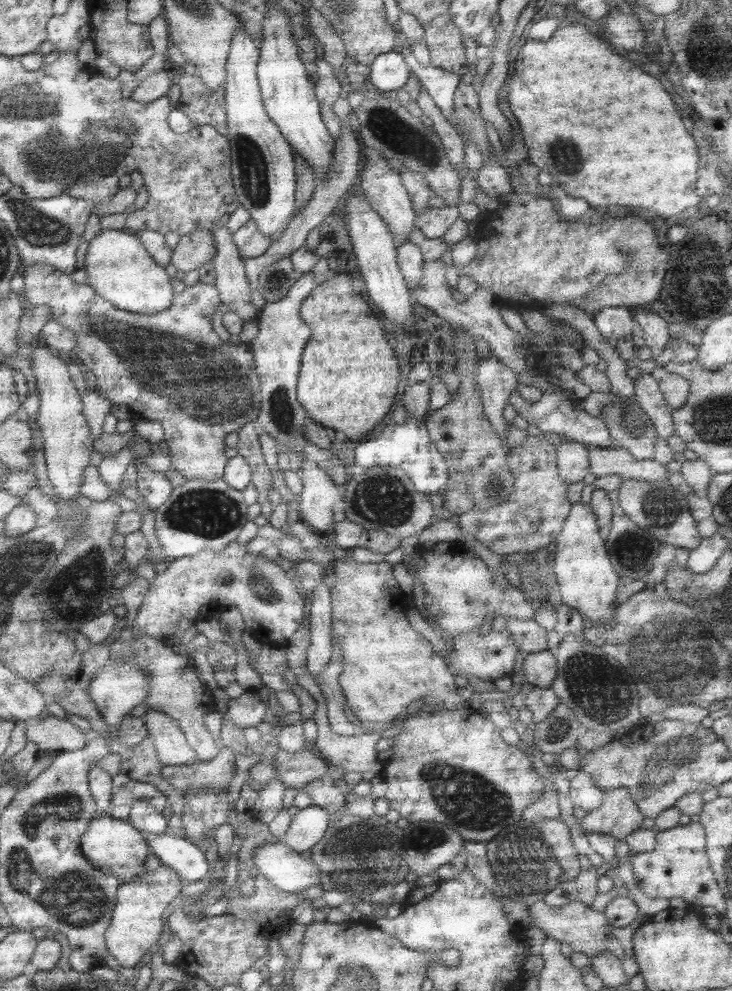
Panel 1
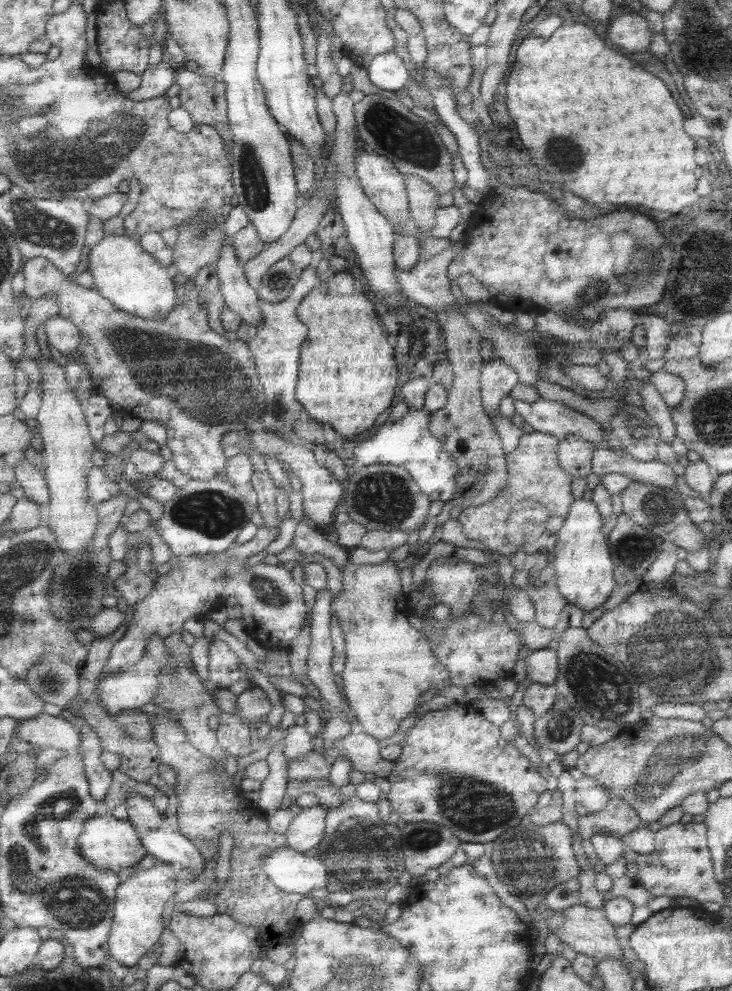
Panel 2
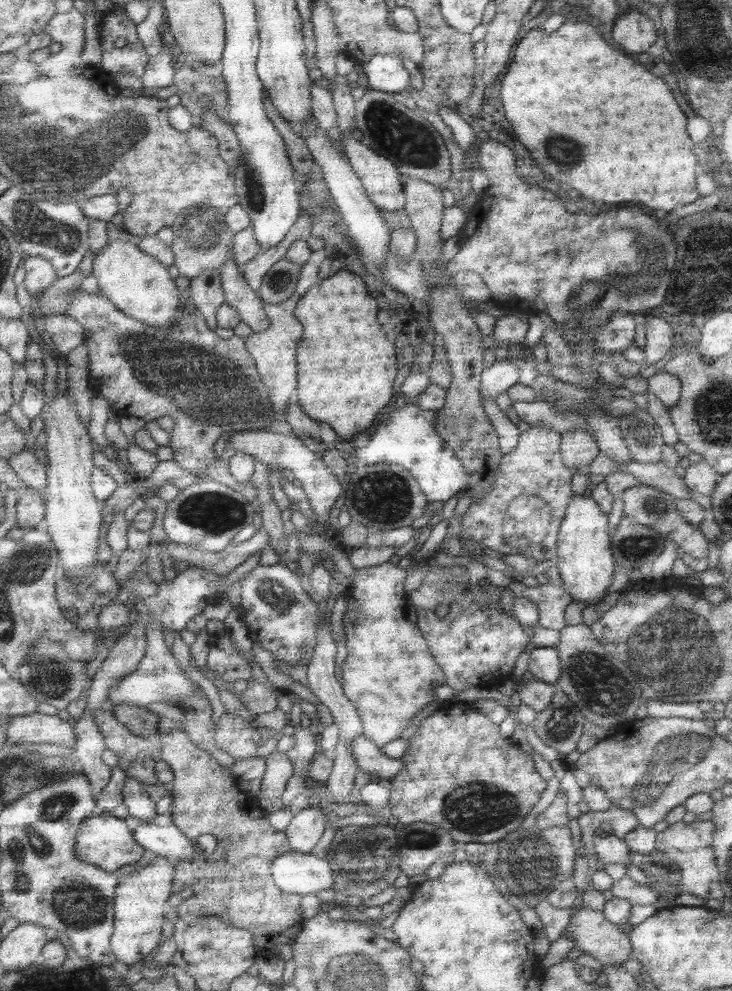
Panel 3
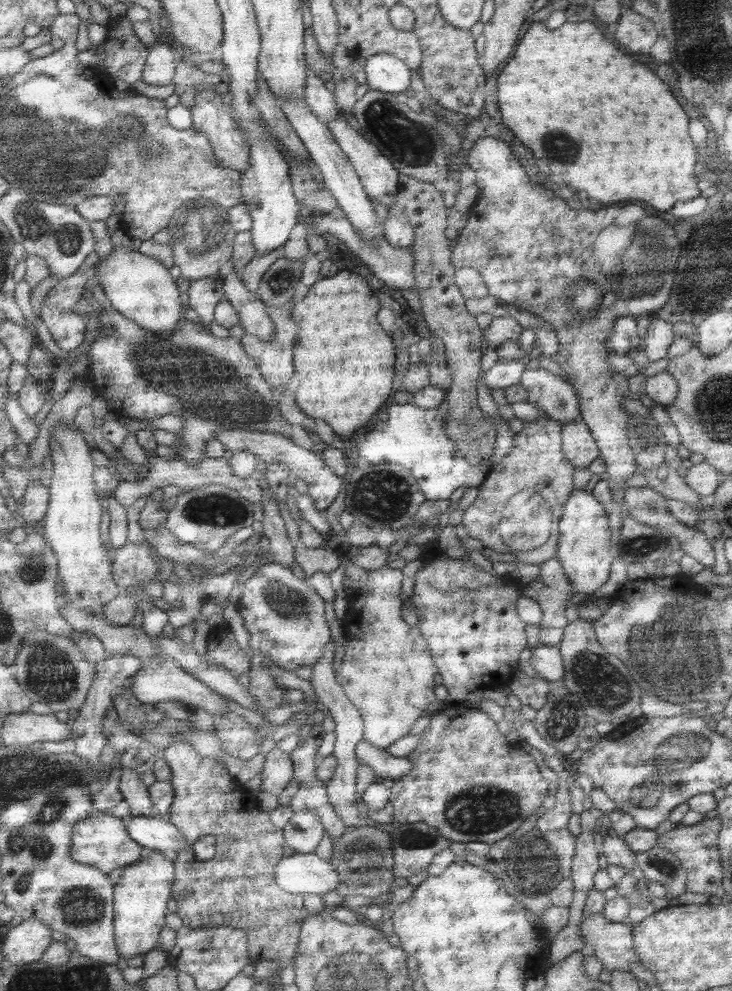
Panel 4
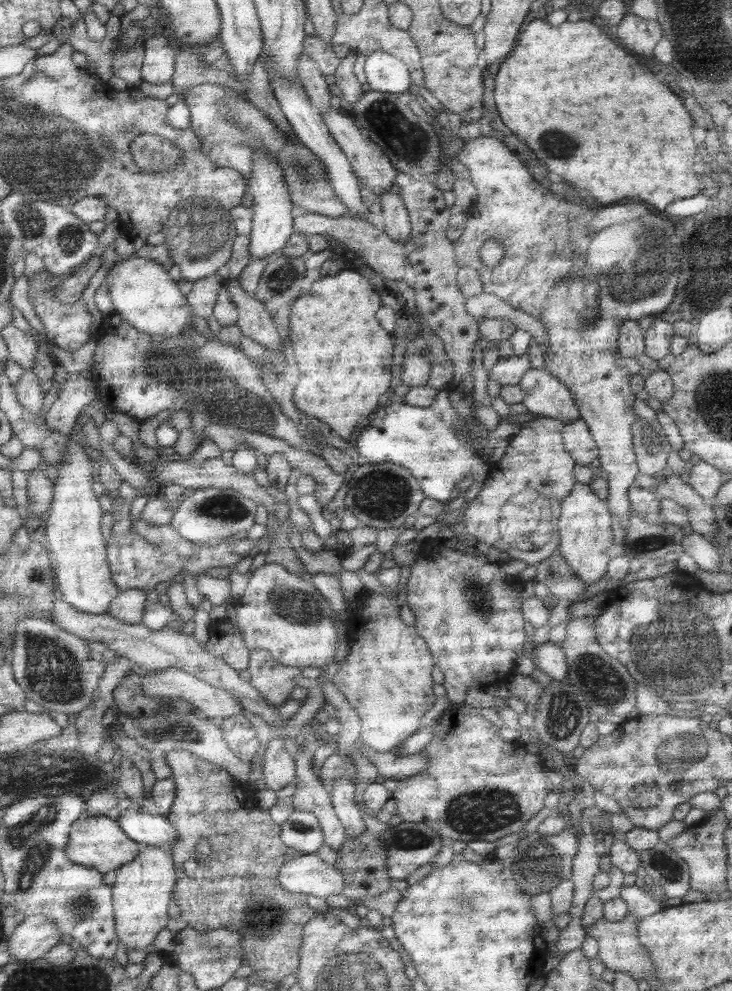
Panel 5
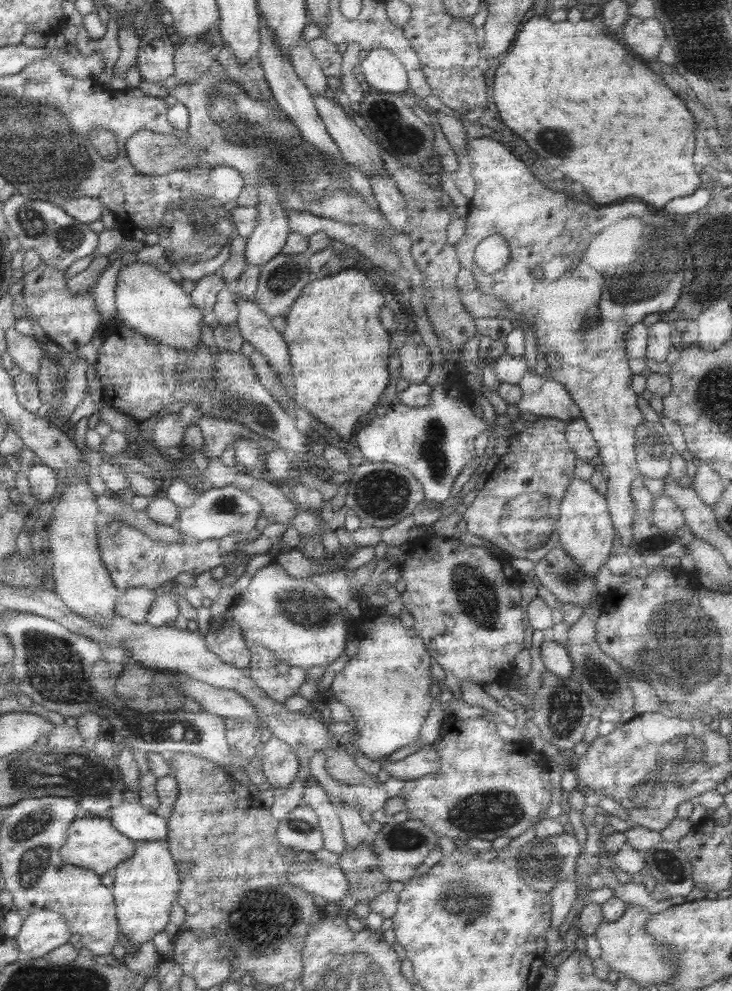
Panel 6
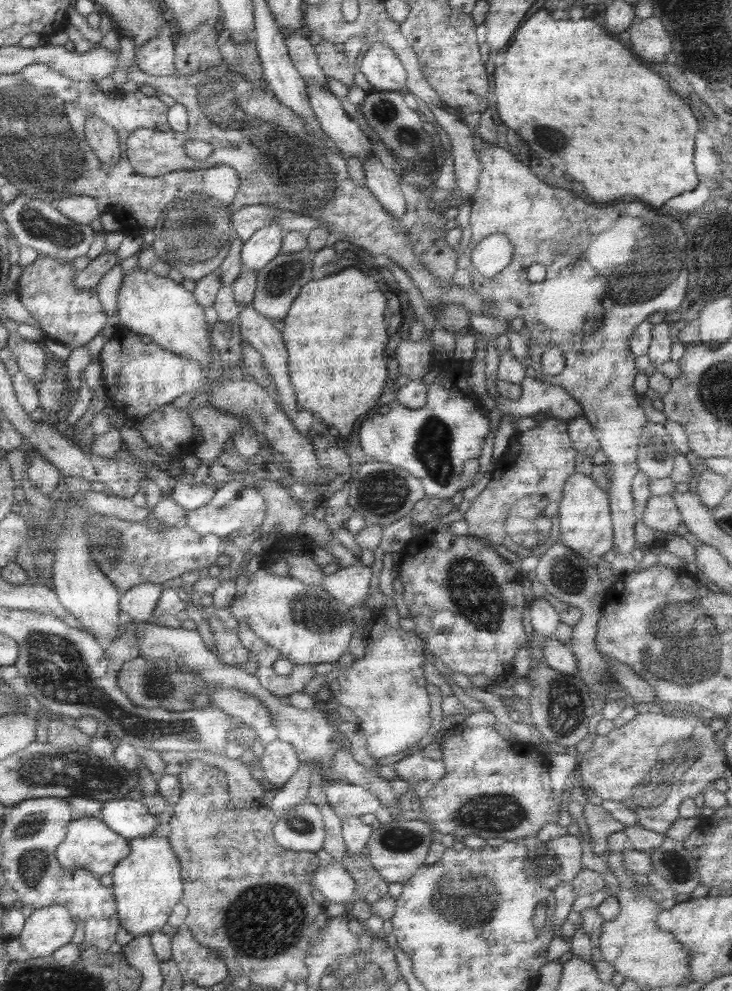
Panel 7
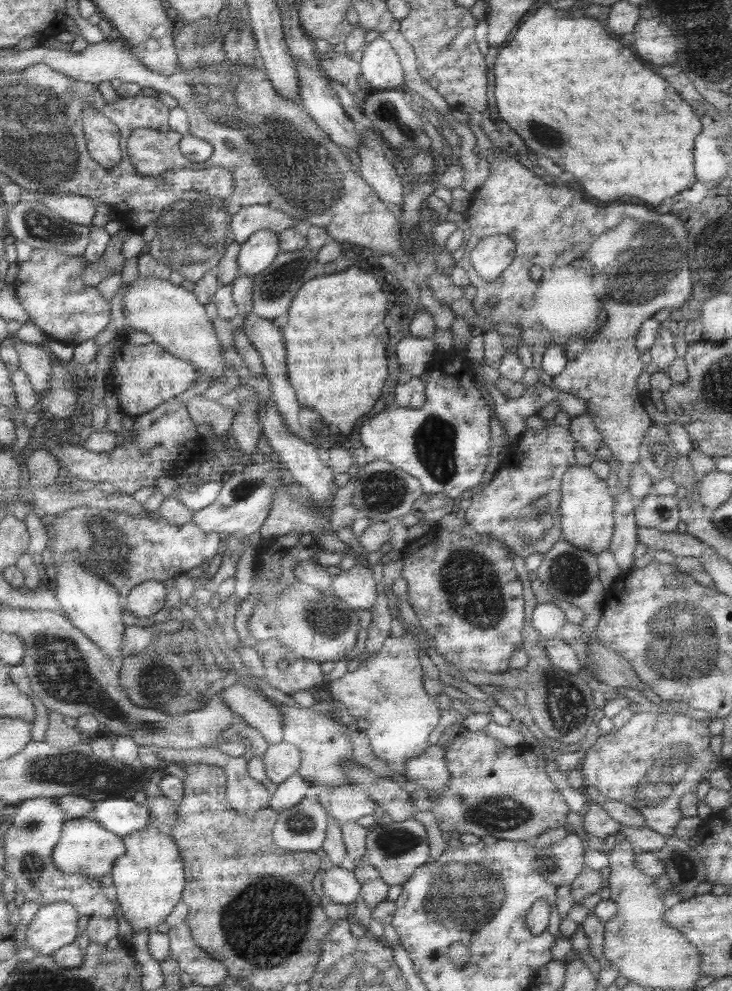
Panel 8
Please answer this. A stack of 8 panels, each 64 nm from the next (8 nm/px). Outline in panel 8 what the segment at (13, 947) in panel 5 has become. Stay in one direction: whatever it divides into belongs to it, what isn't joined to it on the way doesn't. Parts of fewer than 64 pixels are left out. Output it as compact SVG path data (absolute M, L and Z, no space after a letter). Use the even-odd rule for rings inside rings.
M51 902L41 906L31 918L25 942L41 958L73 944L77 936L77 910L69 902Z

